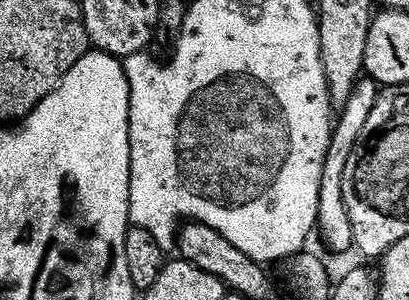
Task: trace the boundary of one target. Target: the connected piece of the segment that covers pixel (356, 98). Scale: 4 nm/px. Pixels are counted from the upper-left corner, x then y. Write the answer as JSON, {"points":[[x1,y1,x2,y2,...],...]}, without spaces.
{"points":[[360,77,354,83,352,93,348,93,348,101,337,112,330,129,328,149,324,153,324,165,320,173,320,191,318,193,318,221,317,234,322,234,322,239,334,251,351,250,354,238,352,237,352,225,348,221,348,209,344,209,344,197,342,196,342,178,344,177,344,165,348,162,348,153,352,153,352,145,360,133,360,125,364,125,365,118,372,111,372,105,376,101,379,84,369,77]]}

